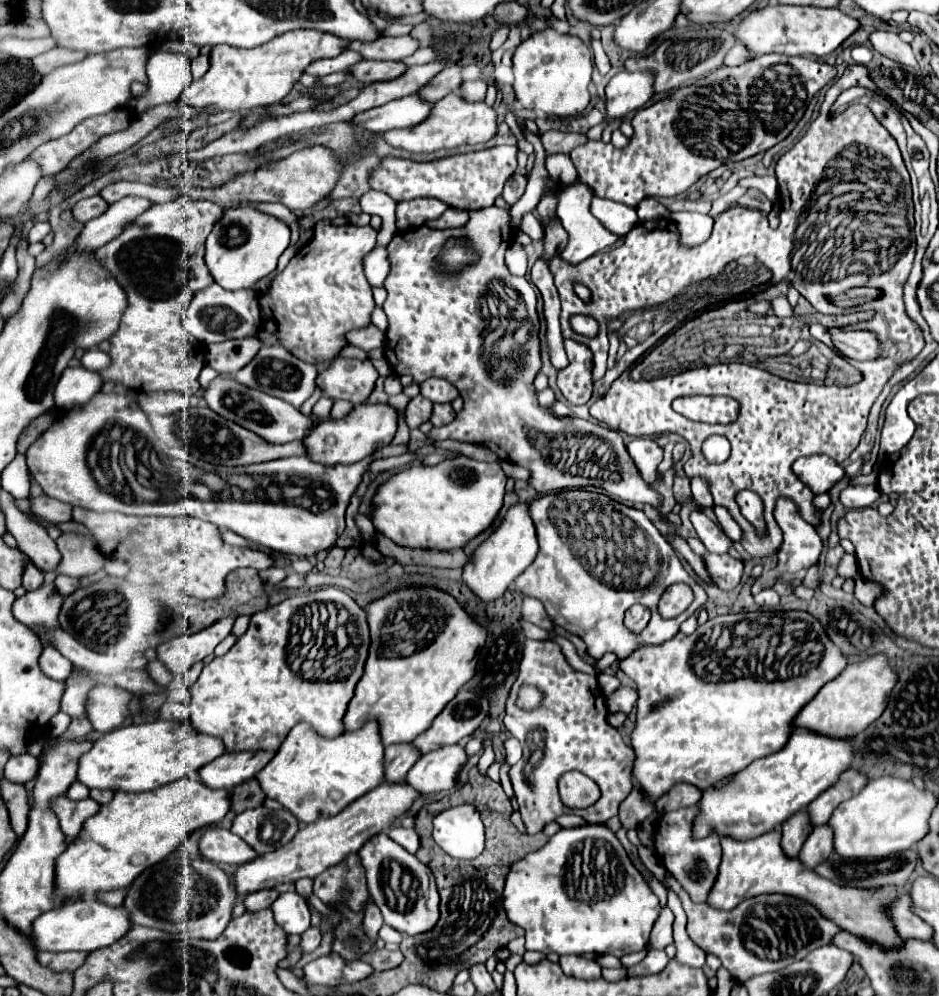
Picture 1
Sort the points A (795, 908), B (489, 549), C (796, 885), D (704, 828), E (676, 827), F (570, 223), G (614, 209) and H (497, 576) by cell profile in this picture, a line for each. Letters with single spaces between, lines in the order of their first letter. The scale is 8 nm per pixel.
A
B H
C
D
E
F
G

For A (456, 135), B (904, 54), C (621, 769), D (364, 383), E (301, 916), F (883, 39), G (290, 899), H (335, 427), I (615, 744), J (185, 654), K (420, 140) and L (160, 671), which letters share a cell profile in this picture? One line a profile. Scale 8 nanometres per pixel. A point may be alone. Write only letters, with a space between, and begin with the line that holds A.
A K
B F
C I
D
E G
H
J
L

